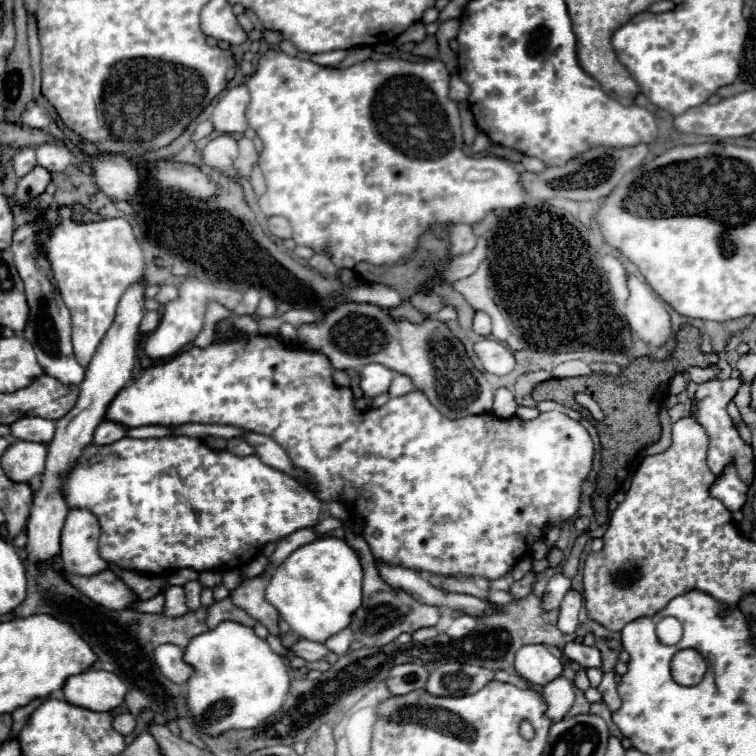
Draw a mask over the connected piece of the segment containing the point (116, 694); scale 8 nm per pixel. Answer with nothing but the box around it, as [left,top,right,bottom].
[64,670,128,712]

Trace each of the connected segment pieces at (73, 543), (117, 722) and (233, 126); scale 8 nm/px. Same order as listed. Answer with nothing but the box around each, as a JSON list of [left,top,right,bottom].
[[60,508,108,576],[112,712,136,736],[212,86,250,134]]

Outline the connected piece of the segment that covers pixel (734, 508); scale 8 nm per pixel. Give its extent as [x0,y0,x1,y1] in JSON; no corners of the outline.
[710,466,746,512]

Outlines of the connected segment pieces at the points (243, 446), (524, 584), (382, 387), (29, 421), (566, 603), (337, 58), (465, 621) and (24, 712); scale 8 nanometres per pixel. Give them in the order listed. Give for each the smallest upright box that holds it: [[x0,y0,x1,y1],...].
[[228,438,254,456],[510,572,536,600],[360,364,394,398],[10,418,56,444],[558,590,584,634],[310,50,346,66],[446,614,476,638],[11,699,44,737]]

